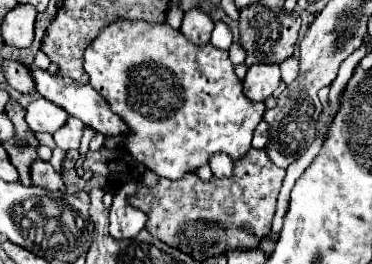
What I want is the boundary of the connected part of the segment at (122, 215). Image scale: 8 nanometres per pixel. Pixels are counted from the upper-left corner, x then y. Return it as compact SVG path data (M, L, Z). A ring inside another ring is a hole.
M128 180L114 195L112 211L110 211L110 233L116 239L132 239L136 237L148 221L148 215L132 205L128 205L127 197L136 191L136 183Z

